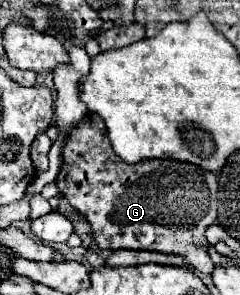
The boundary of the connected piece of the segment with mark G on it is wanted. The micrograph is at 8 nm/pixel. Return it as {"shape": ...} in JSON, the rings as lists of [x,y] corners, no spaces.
{"shape":[[[86,113],[68,133],[56,185],[68,203],[92,225],[92,237],[98,249],[174,253],[184,257],[188,269],[208,273],[210,257],[202,237],[208,225],[218,219],[216,175],[218,173],[202,171],[196,165],[166,159],[128,165],[114,153],[102,117]]]}

